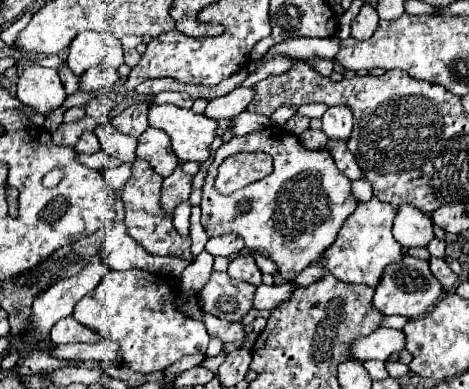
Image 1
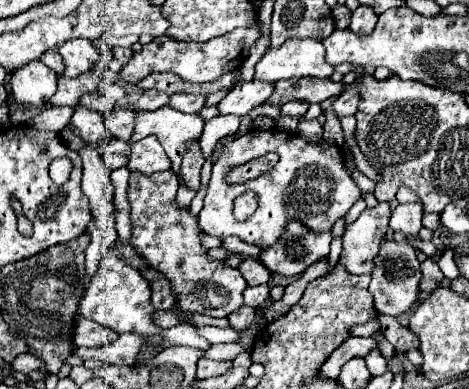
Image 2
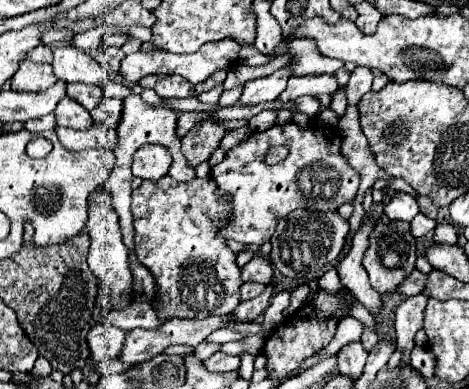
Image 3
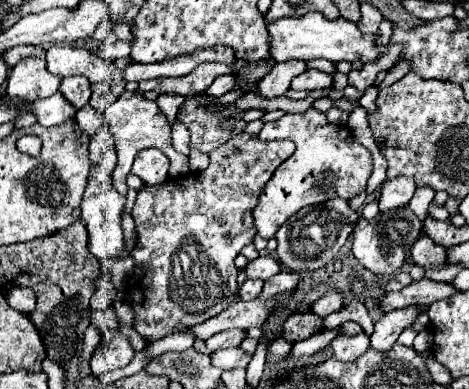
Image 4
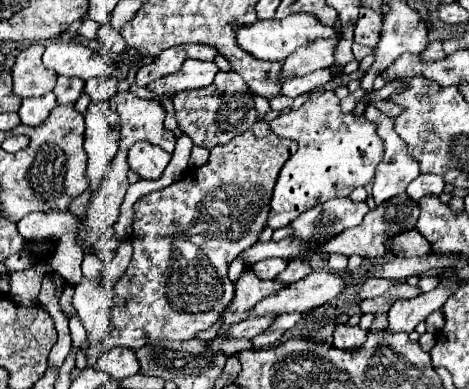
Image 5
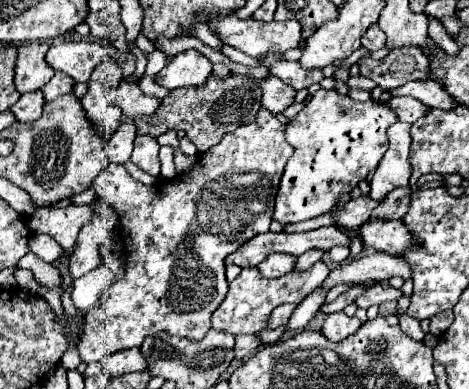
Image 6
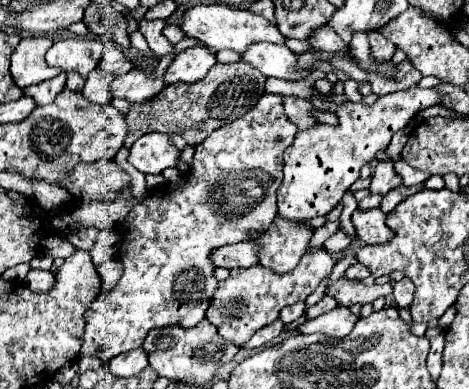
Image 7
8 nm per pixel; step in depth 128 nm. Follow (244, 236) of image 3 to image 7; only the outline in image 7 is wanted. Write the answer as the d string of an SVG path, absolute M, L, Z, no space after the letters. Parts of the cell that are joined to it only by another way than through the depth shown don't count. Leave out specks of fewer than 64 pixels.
M408 88L392 92L376 100L374 106L342 104L338 108L340 126L316 124L306 132L298 132L292 146L284 152L284 180L278 188L278 214L288 220L312 220L326 216L344 196L344 192L360 178L360 168L374 162L376 152L386 148L392 136L402 130L424 108L442 104L434 88Z

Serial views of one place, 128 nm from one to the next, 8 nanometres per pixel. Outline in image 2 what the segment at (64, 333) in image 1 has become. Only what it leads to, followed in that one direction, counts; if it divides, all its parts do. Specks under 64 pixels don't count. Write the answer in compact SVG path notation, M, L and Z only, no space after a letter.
M78 316L76 328L74 328L74 344L86 346L86 348L104 348L112 344L118 338L118 332L112 332L110 328L104 328L96 322L84 320Z

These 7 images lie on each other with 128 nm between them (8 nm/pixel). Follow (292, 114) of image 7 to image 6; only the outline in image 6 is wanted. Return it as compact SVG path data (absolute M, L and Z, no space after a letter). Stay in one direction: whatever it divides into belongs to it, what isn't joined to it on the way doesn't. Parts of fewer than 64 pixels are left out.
M268 76L266 80L258 82L262 86L262 106L274 114L282 114L288 106L294 104L294 96L296 90L290 88L288 84L284 84L280 78L276 76Z

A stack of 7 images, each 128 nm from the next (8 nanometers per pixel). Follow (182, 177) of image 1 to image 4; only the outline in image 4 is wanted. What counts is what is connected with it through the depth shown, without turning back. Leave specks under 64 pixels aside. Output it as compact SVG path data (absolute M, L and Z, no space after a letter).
M210 96L202 100L186 98L178 110L178 120L190 132L190 148L206 154L244 132L246 122L242 116L244 112L234 102L222 104Z

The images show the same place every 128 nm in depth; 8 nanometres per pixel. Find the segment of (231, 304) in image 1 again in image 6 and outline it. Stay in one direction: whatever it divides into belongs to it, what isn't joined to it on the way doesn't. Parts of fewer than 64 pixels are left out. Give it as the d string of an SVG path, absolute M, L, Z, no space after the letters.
M260 108L258 116L256 116L256 122L252 124L242 124L240 128L236 128L236 132L224 136L220 140L220 144L212 146L208 152L202 152L200 154L200 164L196 164L188 174L180 174L172 180L160 180L156 182L154 186L144 186L140 184L138 180L134 180L128 170L120 164L114 164L114 162L108 162L104 166L104 170L96 176L96 180L92 182L92 188L96 190L98 198L112 204L112 208L116 210L118 218L120 218L120 228L122 232L128 236L128 238L122 238L122 248L124 248L124 262L126 262L126 276L118 282L114 282L106 294L102 294L102 298L98 300L98 304L94 308L88 310L86 314L86 328L80 336L80 342L78 342L78 352L80 352L80 358L84 362L102 362L106 360L106 356L114 354L114 352L120 352L120 350L128 350L128 348L134 348L134 346L140 346L144 342L146 336L152 336L154 332L170 332L170 334L178 334L178 336L186 336L186 338L192 338L192 340L200 340L208 330L210 330L210 316L212 312L216 310L216 306L224 300L226 292L228 292L228 282L226 282L226 276L224 276L224 258L232 252L236 252L244 242L248 242L250 238L262 234L262 232L268 232L270 228L270 222L272 222L272 212L274 212L274 196L278 192L278 182L282 178L282 172L284 172L284 166L288 162L288 158L292 156L292 146L284 140L284 124L272 114L268 112L266 108Z

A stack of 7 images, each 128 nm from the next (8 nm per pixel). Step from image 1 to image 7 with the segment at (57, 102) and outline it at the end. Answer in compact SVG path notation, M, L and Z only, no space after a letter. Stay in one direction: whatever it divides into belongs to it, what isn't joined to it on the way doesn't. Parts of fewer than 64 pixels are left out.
M34 36L34 38L20 40L20 44L10 56L10 62L12 62L10 74L20 88L40 84L62 72L60 68L48 66L44 60L44 54L50 46L52 46L52 40L46 36Z

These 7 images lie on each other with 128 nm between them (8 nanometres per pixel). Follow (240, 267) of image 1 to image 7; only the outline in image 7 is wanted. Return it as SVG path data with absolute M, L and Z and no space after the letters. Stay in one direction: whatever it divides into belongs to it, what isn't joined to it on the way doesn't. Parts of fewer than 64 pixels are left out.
M276 216L268 232L260 232L256 244L260 244L260 264L282 274L290 272L302 258L310 244L314 228L308 222L292 222Z

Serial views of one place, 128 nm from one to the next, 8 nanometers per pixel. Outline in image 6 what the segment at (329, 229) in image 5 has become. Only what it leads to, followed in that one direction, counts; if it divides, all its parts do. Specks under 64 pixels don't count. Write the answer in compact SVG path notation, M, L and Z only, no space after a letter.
M364 196L364 198L352 198L346 206L342 206L338 212L336 212L336 224L348 228L348 230L358 230L360 224L364 220L370 218L372 210L378 206L376 200L372 200L370 196Z

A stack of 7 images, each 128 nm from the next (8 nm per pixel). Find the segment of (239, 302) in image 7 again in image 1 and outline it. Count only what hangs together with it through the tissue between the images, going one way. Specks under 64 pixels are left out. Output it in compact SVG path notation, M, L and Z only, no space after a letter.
M260 284L256 288L256 296L254 296L254 308L256 310L274 310L278 304L282 304L286 298L290 298L290 294L294 292L292 284L278 284L278 286L266 286Z

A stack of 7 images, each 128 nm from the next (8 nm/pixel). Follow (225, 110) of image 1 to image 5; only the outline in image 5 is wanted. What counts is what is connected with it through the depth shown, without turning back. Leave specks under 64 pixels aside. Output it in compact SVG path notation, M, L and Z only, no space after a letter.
M316 40L308 48L298 48L292 56L288 56L282 64L282 80L290 74L304 76L308 72L330 68L334 64L334 50L340 40Z

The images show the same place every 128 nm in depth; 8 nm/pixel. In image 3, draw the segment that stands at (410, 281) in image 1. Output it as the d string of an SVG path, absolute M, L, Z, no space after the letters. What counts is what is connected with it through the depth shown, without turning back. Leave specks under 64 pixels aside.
M378 220L374 230L370 232L370 244L364 252L364 260L362 266L366 268L368 276L370 276L370 284L374 290L378 290L380 294L386 292L396 292L398 284L414 270L414 262L416 262L416 240L410 232L410 224L404 224L400 220Z

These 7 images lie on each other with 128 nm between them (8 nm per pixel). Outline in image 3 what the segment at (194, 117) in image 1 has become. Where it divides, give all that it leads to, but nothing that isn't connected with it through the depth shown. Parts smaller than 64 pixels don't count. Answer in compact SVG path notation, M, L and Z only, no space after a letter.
M130 94L124 98L122 102L122 118L118 122L116 134L118 134L118 144L114 146L114 154L116 154L116 164L112 168L110 174L110 190L114 194L114 208L120 216L120 226L122 226L122 238L128 250L134 250L134 226L132 226L132 212L130 212L130 196L132 196L132 188L130 188L130 166L132 166L132 156L134 152L142 146L142 144L160 144L164 146L170 154L172 154L172 166L168 176L172 176L178 182L190 182L196 178L194 168L190 168L188 160L184 158L181 152L181 140L176 136L176 110L168 108L168 106L154 106L144 102L138 94Z

